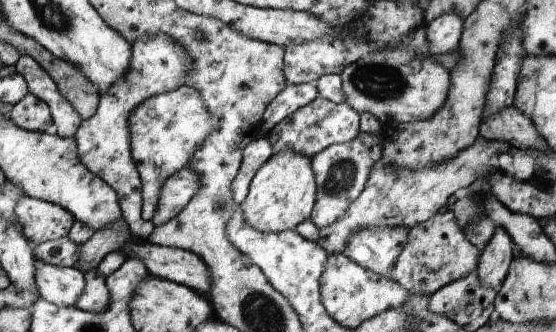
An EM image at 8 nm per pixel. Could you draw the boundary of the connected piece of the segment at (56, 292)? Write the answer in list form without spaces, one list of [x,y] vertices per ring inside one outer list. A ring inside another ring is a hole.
[[[40,264],[35,273],[38,297],[61,308],[77,305],[83,293],[83,274],[74,267]]]

